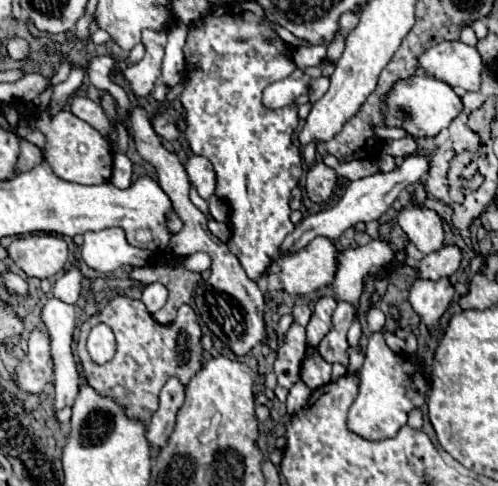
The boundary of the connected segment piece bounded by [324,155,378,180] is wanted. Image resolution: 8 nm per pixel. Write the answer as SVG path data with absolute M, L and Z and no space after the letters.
M325 155L324 162L336 170L342 178L348 178L348 180L358 180L378 172L377 166L369 162L368 159L340 163L334 156Z

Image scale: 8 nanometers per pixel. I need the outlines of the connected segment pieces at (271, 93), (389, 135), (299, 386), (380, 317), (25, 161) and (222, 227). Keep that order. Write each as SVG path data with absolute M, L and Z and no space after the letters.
M294 70L286 80L274 82L264 90L264 106L268 108L284 108L292 104L298 96L310 92L312 78L302 70Z
M372 126L374 133L380 139L400 139L407 136L407 132L403 128L383 128Z
M298 380L292 388L290 388L290 392L288 392L288 396L286 396L286 408L288 408L288 414L294 414L294 412L298 412L302 406L306 406L306 402L308 402L308 398L310 398L310 388L302 382L302 380Z
M370 308L370 312L368 312L368 328L370 328L370 332L380 332L384 328L384 320L386 320L386 316L382 314L382 310Z
M22 140L22 154L18 158L18 172L28 172L30 168L38 166L40 162L42 162L42 158L40 158L38 146Z
M212 220L212 222L208 224L208 228L210 228L210 232L212 232L216 238L220 238L222 242L228 242L228 240L230 240L230 226L228 226L228 224L222 224L222 222Z

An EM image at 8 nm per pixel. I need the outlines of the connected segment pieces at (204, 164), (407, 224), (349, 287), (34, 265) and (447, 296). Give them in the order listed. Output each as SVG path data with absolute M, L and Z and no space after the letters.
M188 156L184 162L186 174L190 178L190 184L198 190L198 194L202 198L210 198L214 194L216 188L216 176L214 176L214 168L210 164L210 160L206 160L204 156Z
M426 206L404 208L398 214L396 222L422 254L436 252L444 246L442 220L434 210L430 210Z
M372 240L366 246L350 248L338 254L336 274L332 278L332 292L336 300L348 302L358 310L358 300L364 290L362 278L372 272L372 268L384 266L394 260L394 248L388 240Z
M28 234L14 238L8 252L28 276L36 276L40 280L60 272L68 260L64 238L54 234Z
M418 278L410 286L410 304L430 332L438 328L438 322L448 310L452 298L454 286L448 282L448 278L442 278L438 282Z

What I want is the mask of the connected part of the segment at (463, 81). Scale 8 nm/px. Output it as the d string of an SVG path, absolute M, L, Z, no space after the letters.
M460 40L432 46L418 58L418 68L422 68L428 76L450 84L452 88L480 88L482 58L474 46L462 44Z

